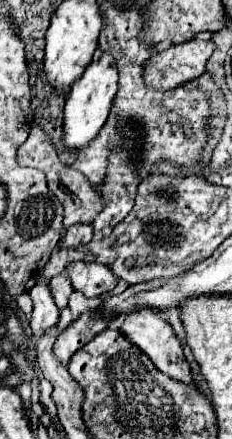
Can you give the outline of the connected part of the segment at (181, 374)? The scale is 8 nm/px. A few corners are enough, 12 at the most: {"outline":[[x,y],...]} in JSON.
{"outline":[[148,309],[128,313],[118,331],[158,371],[192,383],[170,323]]}

